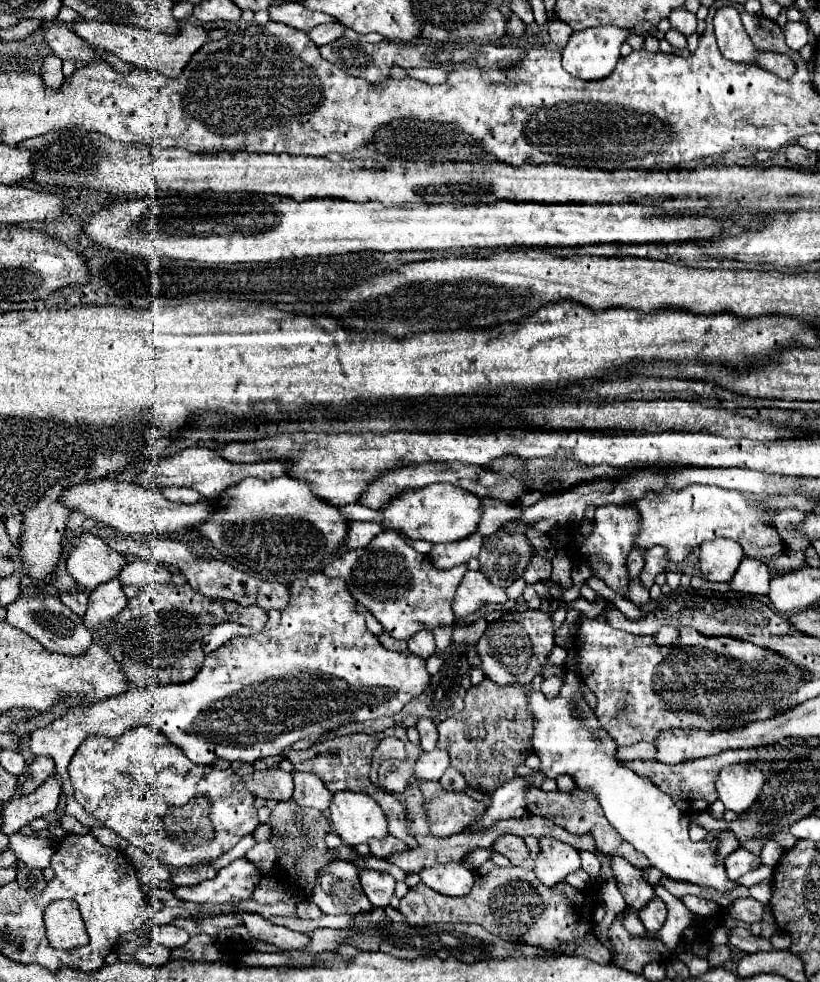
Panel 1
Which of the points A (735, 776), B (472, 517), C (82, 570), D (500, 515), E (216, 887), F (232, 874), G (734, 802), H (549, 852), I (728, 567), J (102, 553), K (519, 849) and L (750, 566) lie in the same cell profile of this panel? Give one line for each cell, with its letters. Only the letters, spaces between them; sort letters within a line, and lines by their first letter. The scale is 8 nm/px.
A G
B
C J
D
E F
H
I
K
L

